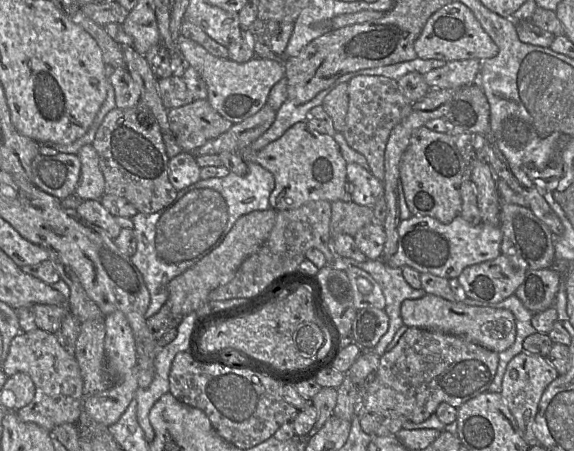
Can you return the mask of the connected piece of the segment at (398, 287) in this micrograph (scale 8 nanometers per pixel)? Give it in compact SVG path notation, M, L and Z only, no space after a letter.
M339 258L328 266L343 269L344 265L357 266L366 271L382 289L385 298L384 311L389 318L389 326L373 349L378 356L382 356L395 333L404 325L401 318L401 303L406 299L421 298L427 293L421 288L412 288L404 279L401 268L392 268L382 259L357 262L349 258Z

